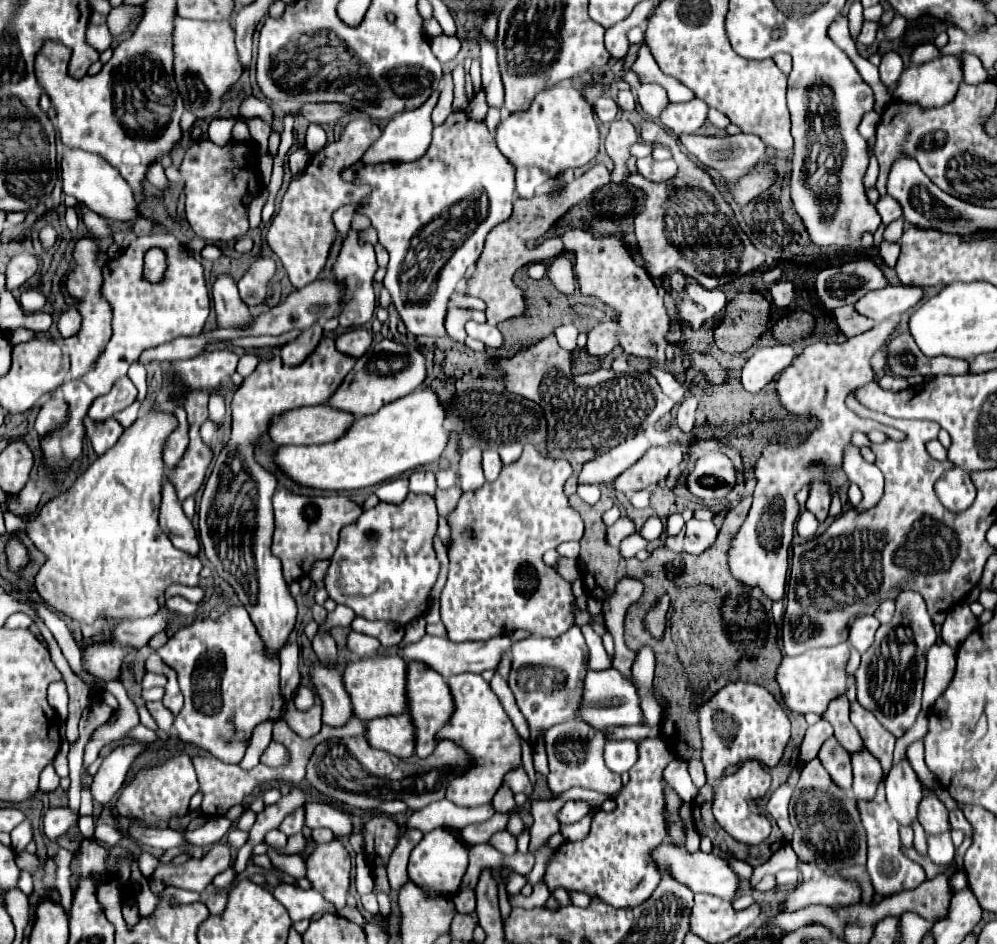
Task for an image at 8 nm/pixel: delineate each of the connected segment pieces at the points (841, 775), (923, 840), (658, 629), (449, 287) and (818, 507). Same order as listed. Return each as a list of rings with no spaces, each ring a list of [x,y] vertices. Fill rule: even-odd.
[[[835,736],[825,740],[825,744],[821,746],[819,760],[839,788],[845,788],[845,790],[851,788],[851,778],[853,778],[851,776],[851,754],[837,742]]]
[[[919,822],[913,824],[914,848],[922,855],[927,855],[927,835]]]
[[[663,596],[655,608],[649,610],[649,614],[645,616],[645,624],[649,628],[649,632],[655,638],[661,638],[667,623],[667,614],[670,607],[670,598],[669,596]]]
[[[453,112],[433,130],[433,142],[419,160],[401,162],[397,166],[393,162],[385,162],[355,170],[353,182],[371,186],[371,194],[359,202],[357,214],[371,220],[371,226],[379,234],[379,242],[391,256],[383,284],[411,334],[445,334],[445,314],[451,294],[455,292],[459,280],[465,278],[467,268],[473,266],[481,256],[487,232],[511,216],[511,200],[515,192],[513,178],[513,164],[493,144],[493,136],[489,134],[487,126],[483,122],[473,122],[465,112]],[[465,200],[471,200],[471,208],[477,210],[475,230],[469,234],[469,242],[463,242],[461,248],[453,250],[437,276],[433,276],[427,262],[429,258],[419,258],[415,250],[411,252],[411,240],[423,226]]]
[[[813,480],[811,482],[813,488],[811,488],[811,496],[807,500],[807,510],[811,514],[815,514],[815,518],[823,524],[829,516],[829,504],[831,504],[831,488],[827,484],[823,484],[821,480]]]

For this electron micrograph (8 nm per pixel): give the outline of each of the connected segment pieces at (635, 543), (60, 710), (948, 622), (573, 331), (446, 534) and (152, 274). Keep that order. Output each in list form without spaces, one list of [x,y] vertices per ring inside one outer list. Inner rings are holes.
[[[635,532],[621,542],[621,552],[625,552],[625,556],[635,556],[639,550],[645,550],[647,546],[649,546],[649,540],[645,540],[639,532]]]
[[[53,682],[47,689],[47,700],[49,704],[55,709],[61,721],[65,721],[68,715],[69,696],[65,682]]]
[[[959,604],[947,614],[941,628],[941,638],[949,646],[957,648],[975,630],[975,626],[977,626],[977,616],[973,616],[969,604]]]
[[[573,324],[559,326],[554,330],[559,345],[566,350],[574,350],[579,335],[578,329]]]
[[[439,516],[438,520],[437,535],[441,539],[445,548],[447,549],[450,544],[451,529],[447,520],[441,516]]]
[[[153,248],[147,252],[145,256],[145,278],[149,282],[161,282],[163,274],[165,274],[165,256],[161,250]]]

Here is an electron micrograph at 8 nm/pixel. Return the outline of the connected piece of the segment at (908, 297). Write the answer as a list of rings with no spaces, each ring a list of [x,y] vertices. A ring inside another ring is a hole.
[[[885,286],[881,290],[873,290],[869,294],[865,294],[857,304],[857,312],[861,312],[867,318],[873,318],[875,322],[883,322],[887,318],[899,316],[907,310],[911,310],[913,306],[917,306],[917,302],[923,298],[923,290],[919,286]]]

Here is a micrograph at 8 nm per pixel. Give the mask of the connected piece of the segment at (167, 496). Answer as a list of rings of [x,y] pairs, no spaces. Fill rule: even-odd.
[[[169,482],[163,484],[163,500],[161,500],[161,510],[159,510],[159,520],[161,528],[167,532],[171,538],[173,546],[179,550],[197,556],[201,550],[199,536],[191,524],[191,520],[185,516],[181,502],[177,500],[177,494]]]

